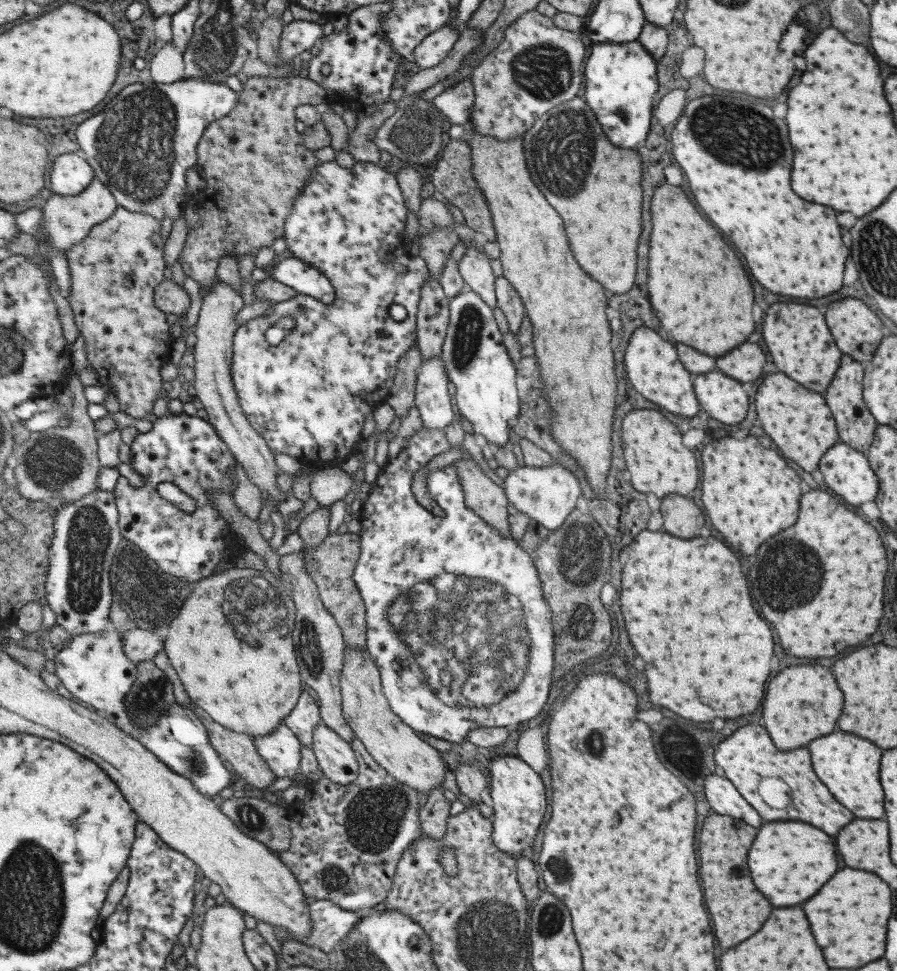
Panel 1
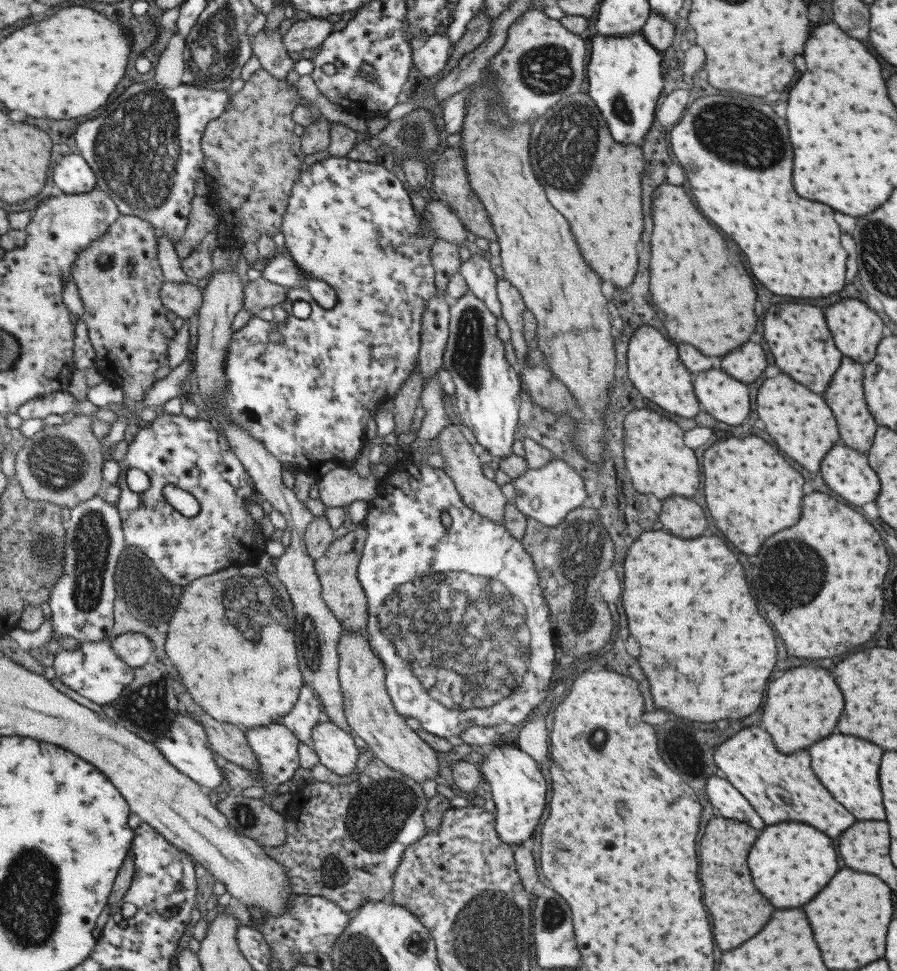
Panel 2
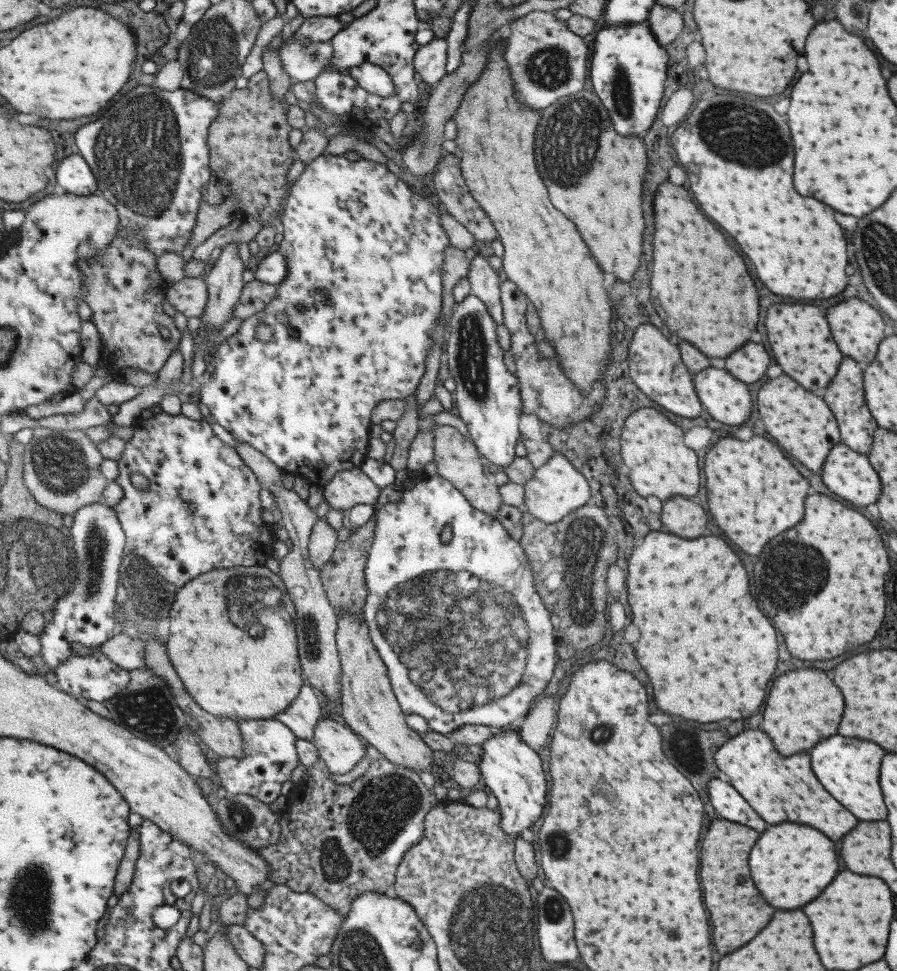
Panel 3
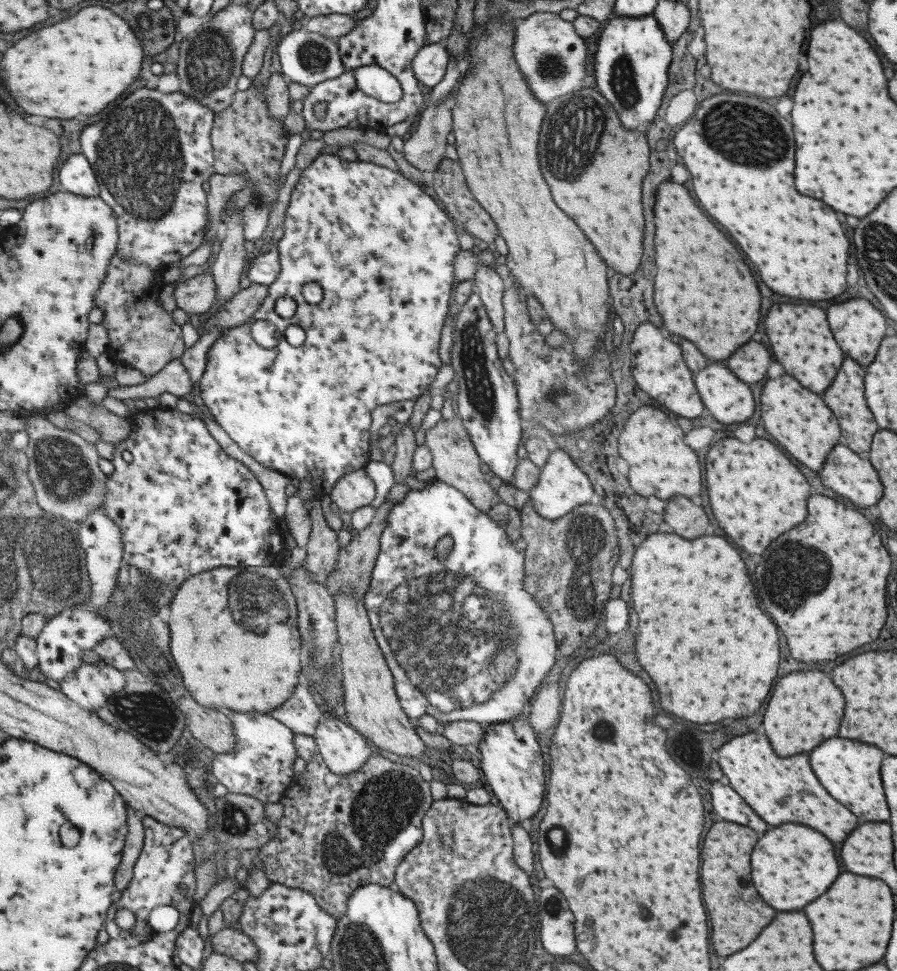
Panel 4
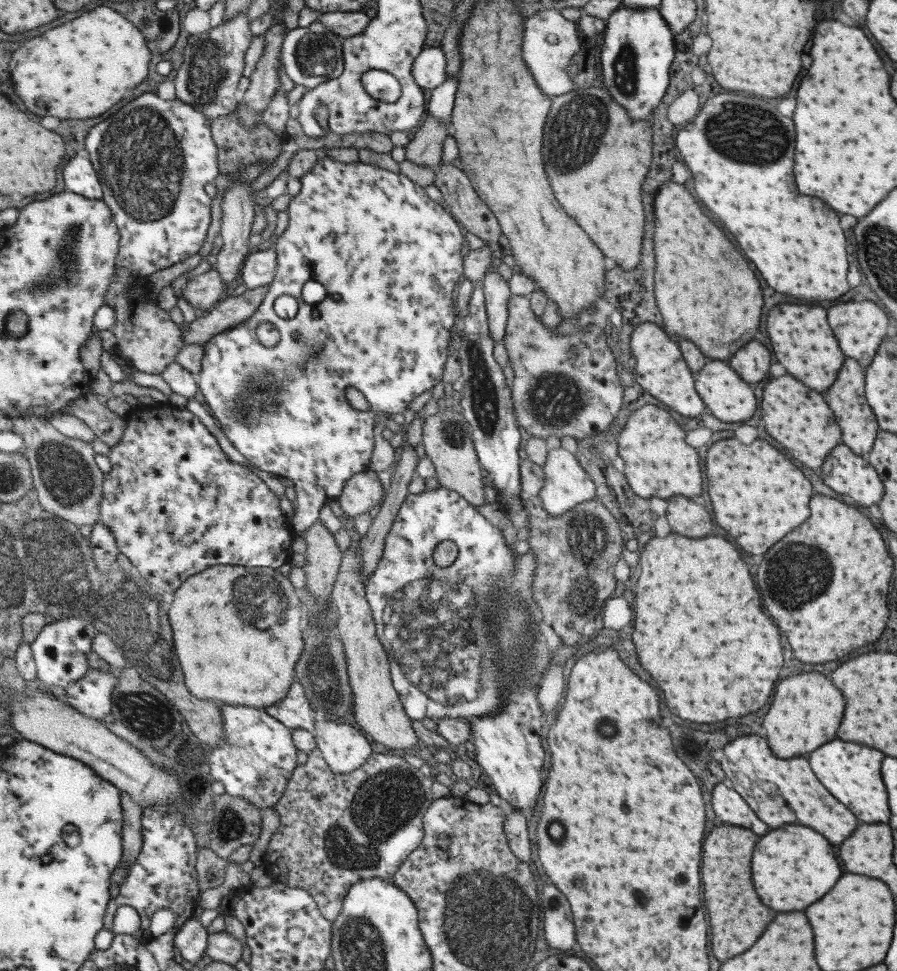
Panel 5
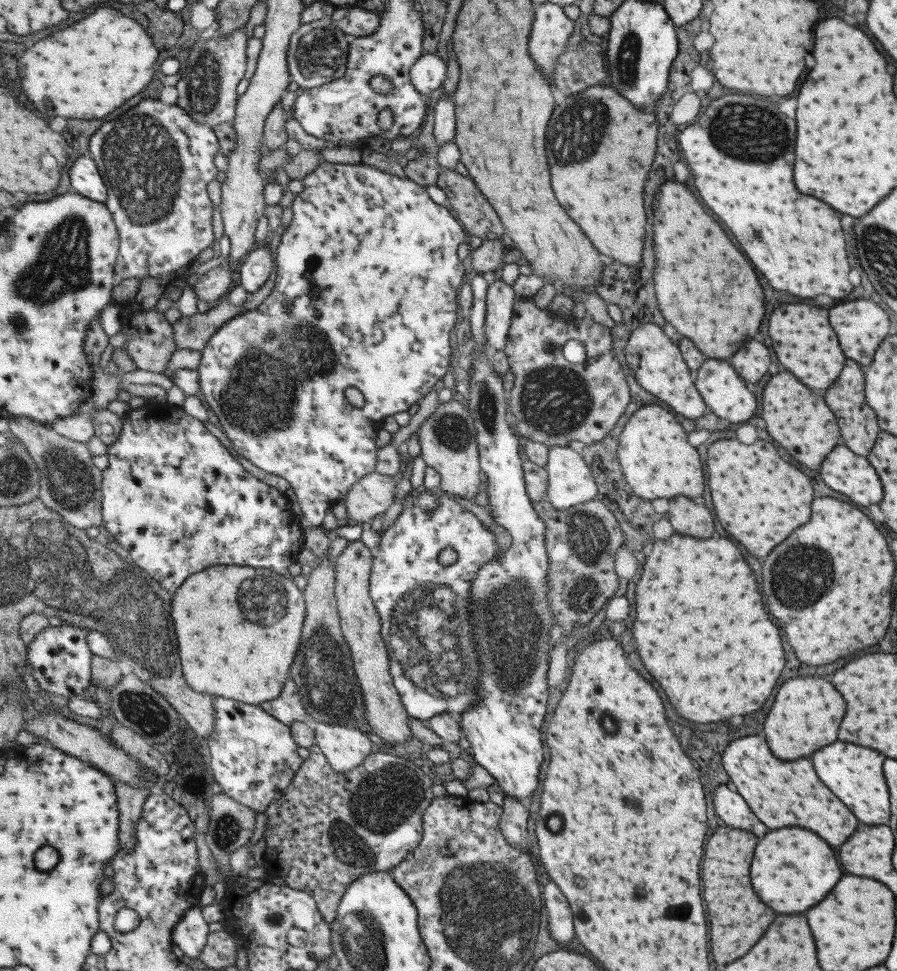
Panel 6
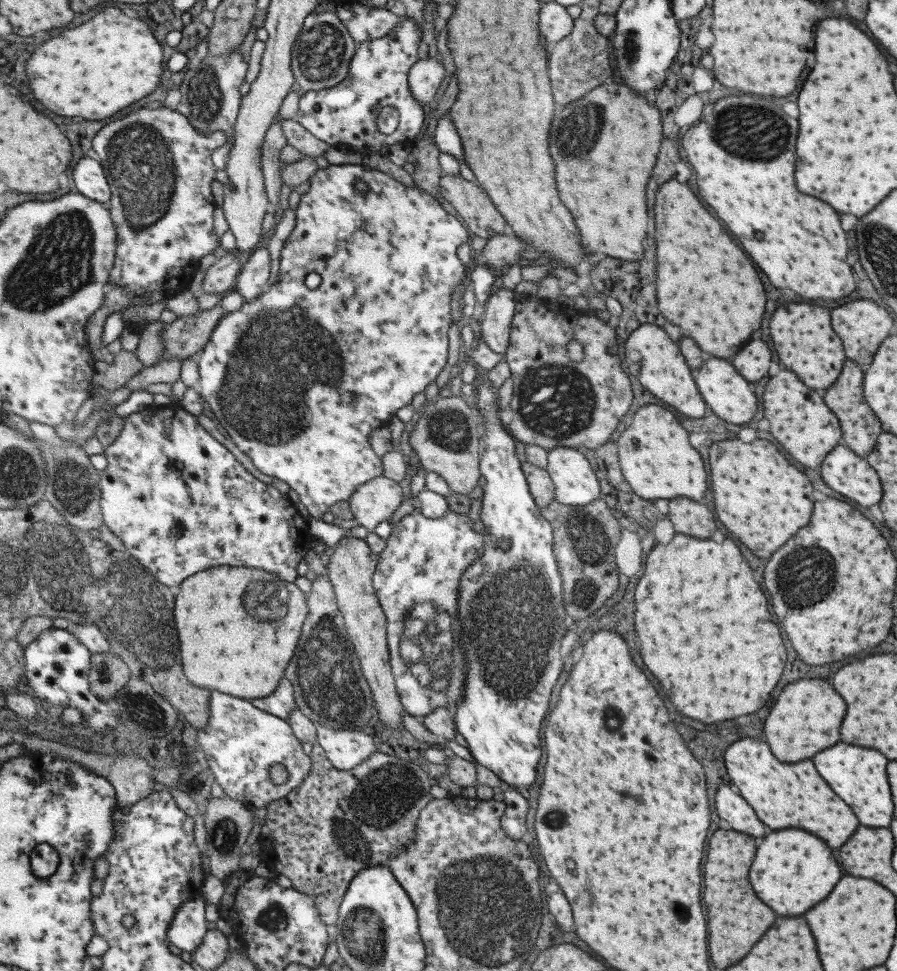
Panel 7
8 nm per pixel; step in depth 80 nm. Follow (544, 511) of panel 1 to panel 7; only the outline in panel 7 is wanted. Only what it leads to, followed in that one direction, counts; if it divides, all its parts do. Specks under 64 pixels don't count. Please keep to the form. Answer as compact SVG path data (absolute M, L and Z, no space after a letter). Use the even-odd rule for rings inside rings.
M555 447L548 451L546 465L554 486L554 500L579 507L599 496L599 484L584 454L573 448Z

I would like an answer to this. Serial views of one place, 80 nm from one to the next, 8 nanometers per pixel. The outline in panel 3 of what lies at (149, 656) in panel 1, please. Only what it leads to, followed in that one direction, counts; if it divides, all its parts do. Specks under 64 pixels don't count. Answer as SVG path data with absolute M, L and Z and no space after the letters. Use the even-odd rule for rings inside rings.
M117 632L112 639L104 642L100 648L104 653L125 670L132 671L146 666L145 642Z

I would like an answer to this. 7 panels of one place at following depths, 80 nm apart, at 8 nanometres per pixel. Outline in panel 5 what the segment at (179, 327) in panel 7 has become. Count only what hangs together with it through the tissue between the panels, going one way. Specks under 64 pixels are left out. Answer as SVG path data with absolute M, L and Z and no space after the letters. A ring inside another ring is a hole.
M270 285L247 289L247 292L237 297L224 297L212 310L197 317L191 326L183 327L186 345L205 347L216 334L253 316L265 300Z

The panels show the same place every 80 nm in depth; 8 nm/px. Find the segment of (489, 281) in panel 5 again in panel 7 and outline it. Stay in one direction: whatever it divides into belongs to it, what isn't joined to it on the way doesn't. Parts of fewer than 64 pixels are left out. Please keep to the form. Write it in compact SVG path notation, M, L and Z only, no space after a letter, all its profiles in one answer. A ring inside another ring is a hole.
M501 288L489 295L484 314L481 316L481 338L489 346L494 357L503 358L507 349L513 306L515 306L513 294Z

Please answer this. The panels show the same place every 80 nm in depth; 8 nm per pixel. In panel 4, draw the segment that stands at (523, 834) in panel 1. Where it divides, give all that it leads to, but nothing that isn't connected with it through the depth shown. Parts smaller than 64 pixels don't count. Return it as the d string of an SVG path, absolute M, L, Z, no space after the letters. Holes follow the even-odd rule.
M529 712L511 720L486 725L483 740L477 746L482 755L480 767L491 792L497 797L506 812L509 824L521 824L522 820L532 818L543 802L543 758L535 742L532 726L528 723Z

